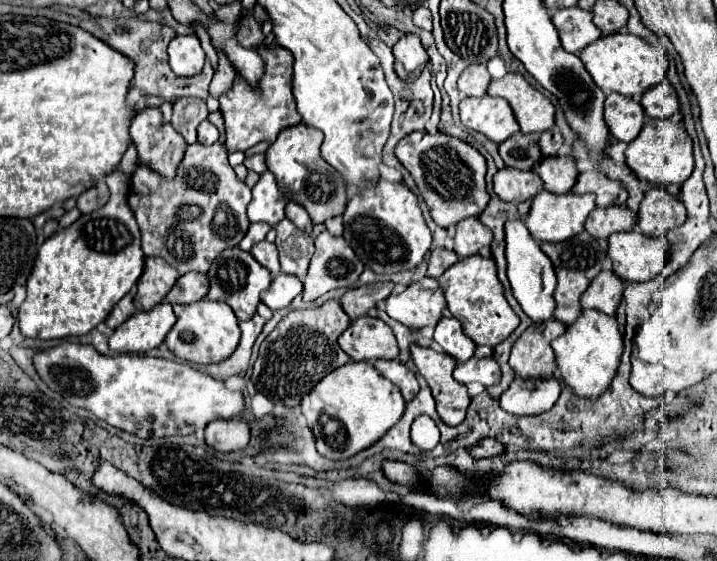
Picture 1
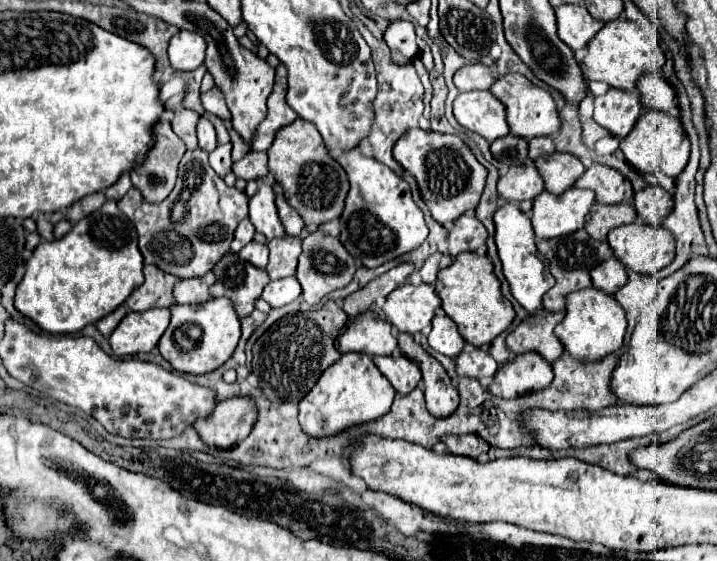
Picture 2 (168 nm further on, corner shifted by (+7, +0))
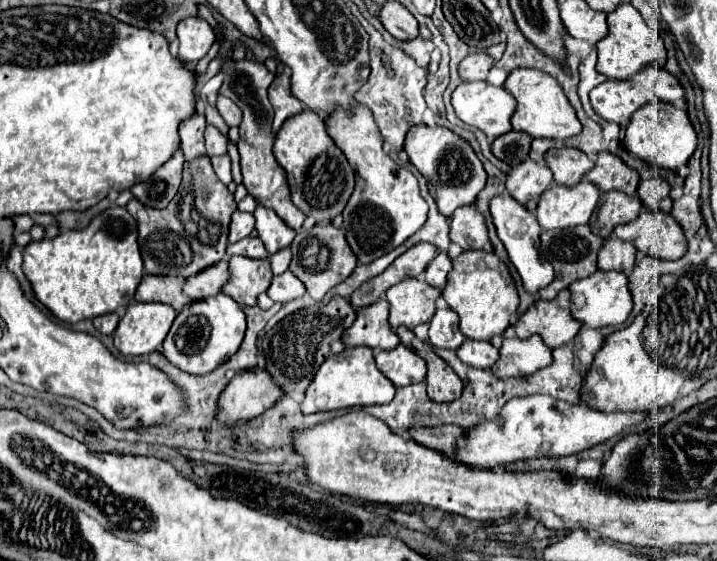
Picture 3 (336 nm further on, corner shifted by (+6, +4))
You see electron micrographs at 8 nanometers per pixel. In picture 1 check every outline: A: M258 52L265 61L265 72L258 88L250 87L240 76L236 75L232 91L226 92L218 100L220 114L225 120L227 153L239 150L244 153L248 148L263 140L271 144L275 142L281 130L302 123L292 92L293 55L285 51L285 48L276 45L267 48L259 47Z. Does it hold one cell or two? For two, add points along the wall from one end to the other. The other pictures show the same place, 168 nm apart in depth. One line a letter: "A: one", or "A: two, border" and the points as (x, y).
A: one

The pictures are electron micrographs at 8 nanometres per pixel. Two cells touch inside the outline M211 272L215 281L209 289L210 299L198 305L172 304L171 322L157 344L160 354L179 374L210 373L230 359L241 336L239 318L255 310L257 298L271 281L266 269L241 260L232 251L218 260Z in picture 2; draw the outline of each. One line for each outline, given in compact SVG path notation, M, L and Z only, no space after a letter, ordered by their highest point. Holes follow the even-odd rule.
M232 251L222 256L211 272L215 276L214 284L209 289L211 297L229 298L239 318L245 318L255 310L257 298L261 297L265 286L271 281L266 269L241 260Z
M210 297L202 304L172 304L171 322L166 328L158 351L179 374L206 374L222 366L232 356L241 336L239 316L229 298Z

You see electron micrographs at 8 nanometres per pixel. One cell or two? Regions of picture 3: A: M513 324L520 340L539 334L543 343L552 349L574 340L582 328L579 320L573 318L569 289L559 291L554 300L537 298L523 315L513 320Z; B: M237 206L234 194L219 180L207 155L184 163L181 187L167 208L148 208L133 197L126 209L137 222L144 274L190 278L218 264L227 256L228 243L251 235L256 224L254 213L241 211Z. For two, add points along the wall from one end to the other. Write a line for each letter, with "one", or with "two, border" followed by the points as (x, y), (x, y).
A: one
B: two, border (238, 209), (230, 216), (227, 233), (228, 242)

